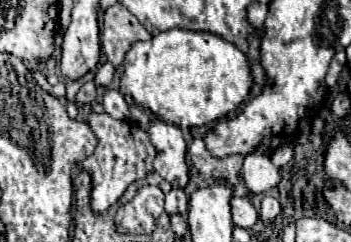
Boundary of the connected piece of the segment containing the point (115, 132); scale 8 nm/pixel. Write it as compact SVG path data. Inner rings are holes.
M91 113L87 119L87 125L97 137L97 147L95 153L89 155L79 167L81 173L87 173L91 177L91 211L101 215L105 213L113 203L117 203L125 189L153 173L153 159L155 159L155 149L149 141L149 135L145 129L141 129L137 123L122 121L112 118L107 113ZM105 117L105 119L103 119ZM105 123L105 129L103 129Z

